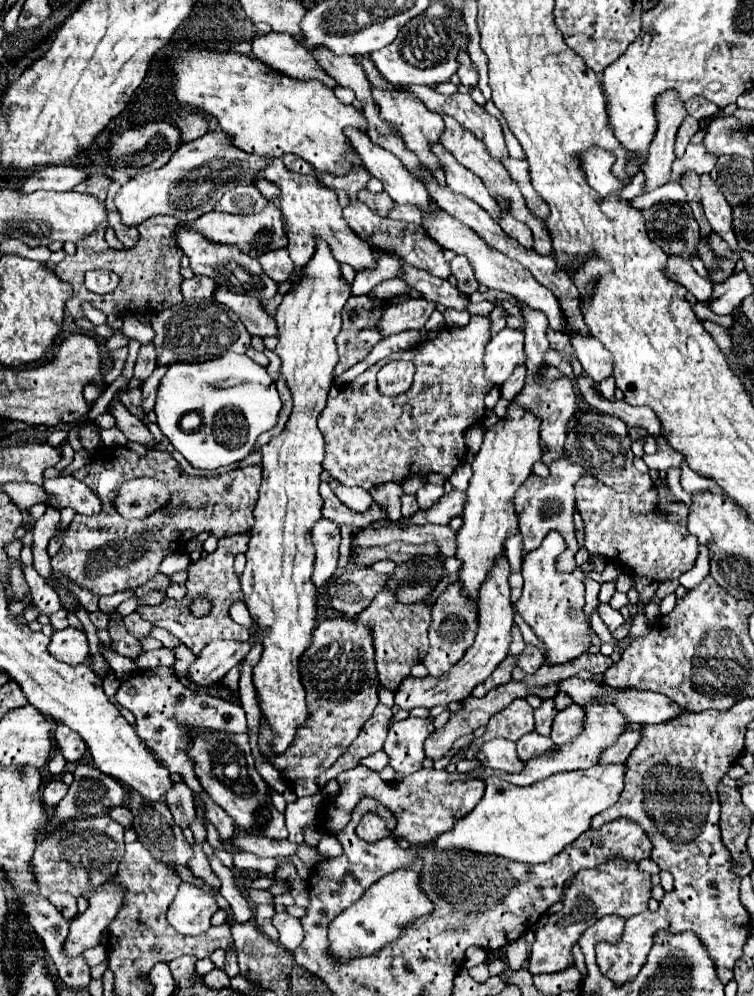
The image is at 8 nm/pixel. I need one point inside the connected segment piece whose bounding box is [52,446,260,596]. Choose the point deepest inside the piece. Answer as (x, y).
(222, 505)

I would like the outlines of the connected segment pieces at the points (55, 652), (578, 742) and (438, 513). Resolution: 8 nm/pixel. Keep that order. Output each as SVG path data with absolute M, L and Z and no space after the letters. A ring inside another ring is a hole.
M74 628L56 630L50 638L50 654L66 664L86 664L88 660L88 640L86 634Z
M584 704L584 732L562 744L562 746L556 746L554 750L550 752L544 752L542 756L532 756L530 760L526 760L526 768L520 772L520 774L506 774L506 772L494 772L492 768L486 768L486 766L480 766L476 768L474 772L470 774L450 774L450 780L472 780L472 778L478 778L478 780L486 780L488 776L498 776L500 780L506 780L510 784L518 784L518 786L528 786L528 784L534 784L538 780L544 780L552 774L558 774L558 772L570 772L570 770L580 770L580 768L590 768L594 764L598 764L602 752L606 748L610 748L610 744L614 744L614 740L618 740L618 736L626 730L626 726L630 724L626 720L626 716L622 716L622 712L618 712L618 708L614 708L614 704Z
M450 490L430 510L418 510L410 518L400 518L400 524L448 524L454 516L462 516L466 494Z

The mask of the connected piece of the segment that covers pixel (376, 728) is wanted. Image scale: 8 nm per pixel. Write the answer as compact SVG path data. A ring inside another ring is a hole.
M378 704L374 708L374 714L370 716L370 720L362 726L362 732L358 734L358 738L350 744L350 748L346 750L346 754L342 754L330 770L322 772L322 780L324 784L328 780L334 780L340 772L350 770L354 766L358 766L360 758L366 758L378 750L382 750L384 740L386 740L386 732L388 732L388 722L392 718L392 710L384 704Z

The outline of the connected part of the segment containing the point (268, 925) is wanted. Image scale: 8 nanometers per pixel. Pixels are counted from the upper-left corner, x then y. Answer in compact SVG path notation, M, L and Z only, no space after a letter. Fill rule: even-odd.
M260 904L260 906L256 908L256 924L258 924L258 928L260 928L262 934L266 934L270 940L278 942L278 930L276 930L274 924L272 924L274 914L276 914L274 906L270 906L270 904Z

